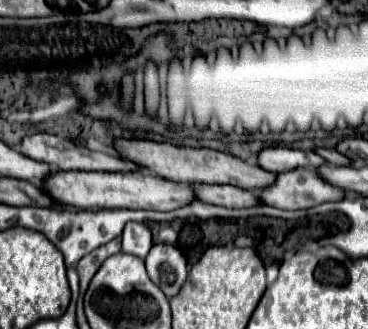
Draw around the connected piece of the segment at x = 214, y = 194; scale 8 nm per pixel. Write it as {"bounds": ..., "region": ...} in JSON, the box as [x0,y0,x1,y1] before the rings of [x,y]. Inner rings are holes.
{"bounds":[196,185,256,207],"region":[[[196,185],[198,199],[204,203],[220,205],[220,207],[252,207],[256,205],[256,197],[250,191],[240,187],[226,187],[226,185]]]}

